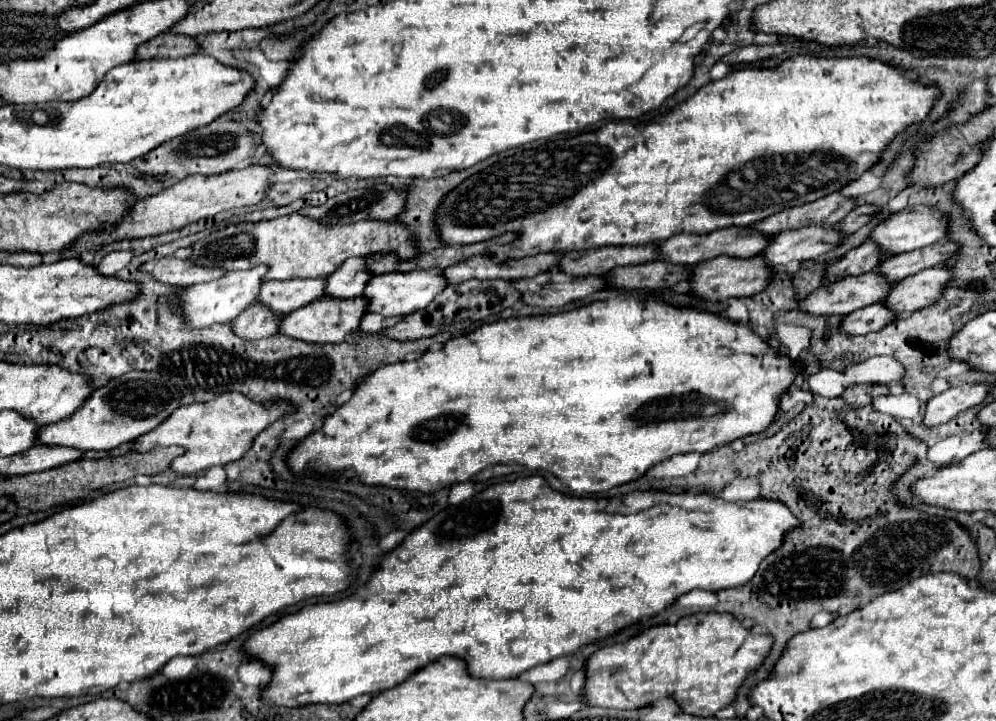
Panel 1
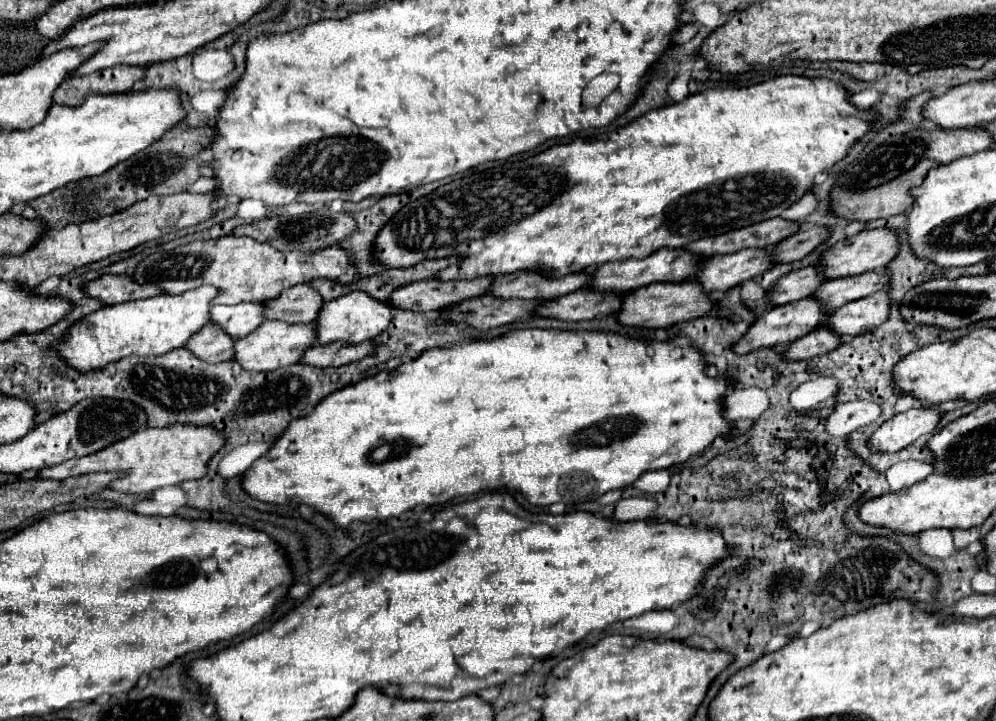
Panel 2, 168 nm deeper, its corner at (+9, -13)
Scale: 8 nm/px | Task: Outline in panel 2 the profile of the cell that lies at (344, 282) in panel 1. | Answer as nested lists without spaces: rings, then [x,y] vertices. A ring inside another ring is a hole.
[[[308,283],[296,285],[282,291],[276,299],[268,301],[268,319],[280,319],[286,323],[310,323],[316,321],[316,311],[320,311],[324,299]]]

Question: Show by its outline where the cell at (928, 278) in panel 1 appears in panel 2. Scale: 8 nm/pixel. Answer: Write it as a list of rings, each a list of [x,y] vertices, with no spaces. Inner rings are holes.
[[[878,291],[870,297],[864,297],[840,309],[834,309],[834,313],[828,317],[824,327],[840,335],[856,337],[868,329],[874,329],[886,323],[890,317],[890,307],[892,307],[892,301],[888,297],[888,291]]]

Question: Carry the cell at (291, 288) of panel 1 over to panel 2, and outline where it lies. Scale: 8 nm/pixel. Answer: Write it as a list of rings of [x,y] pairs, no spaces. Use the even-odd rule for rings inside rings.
[[[254,301],[254,303],[240,303],[240,305],[214,305],[212,307],[212,321],[216,321],[228,335],[234,339],[246,337],[252,333],[252,329],[258,329],[264,319],[264,307],[266,303]]]

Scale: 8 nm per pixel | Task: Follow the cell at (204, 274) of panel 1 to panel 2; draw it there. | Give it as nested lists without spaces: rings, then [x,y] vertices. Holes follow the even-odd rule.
[[[102,275],[100,279],[88,283],[84,289],[88,295],[98,297],[106,305],[160,295],[156,285],[136,285],[136,281],[132,281],[128,275]]]

